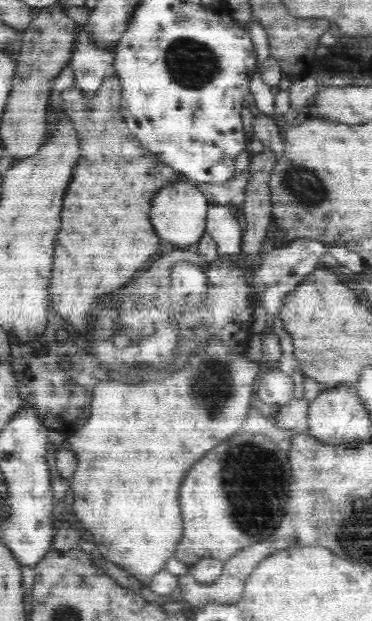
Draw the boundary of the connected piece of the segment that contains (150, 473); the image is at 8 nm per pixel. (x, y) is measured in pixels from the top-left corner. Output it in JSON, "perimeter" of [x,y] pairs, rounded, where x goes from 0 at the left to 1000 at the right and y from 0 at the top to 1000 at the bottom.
{"perimeter":[[[567,551],[565,557],[530,570],[489,597],[441,602],[422,612],[360,620],[296,605],[285,614],[269,614],[247,631],[242,671],[180,707],[210,734],[210,749],[185,778],[215,858],[250,871],[277,902],[301,903],[379,934],[401,934],[444,918],[454,899],[470,895],[495,862],[487,810],[476,799],[487,770],[505,765],[513,750],[546,738],[556,725],[610,709],[653,683],[675,651],[680,615],[707,599],[696,583],[610,568],[605,556]]]}

